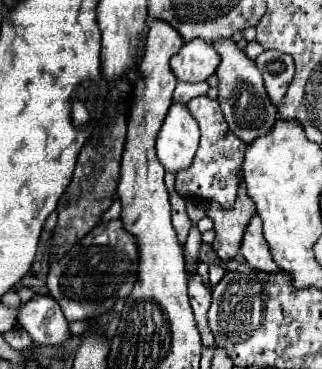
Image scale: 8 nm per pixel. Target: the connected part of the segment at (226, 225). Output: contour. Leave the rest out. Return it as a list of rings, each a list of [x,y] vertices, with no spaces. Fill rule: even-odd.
[[[244,184],[240,186],[238,202],[234,204],[234,208],[222,210],[222,206],[216,204],[206,206],[206,216],[214,222],[216,232],[216,240],[212,242],[212,246],[224,264],[234,260],[234,256],[240,252],[242,236],[254,214],[254,202],[250,202],[250,198],[246,196]]]

